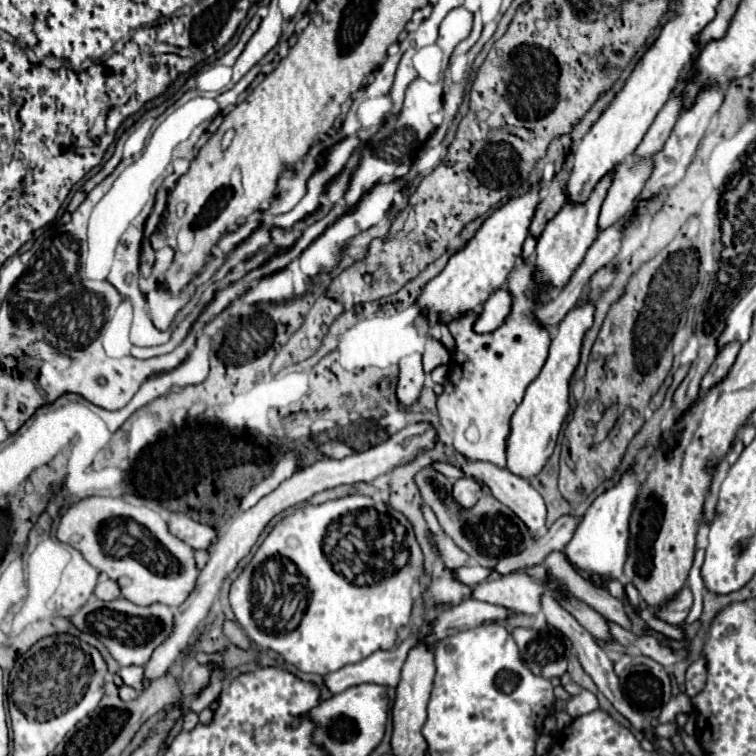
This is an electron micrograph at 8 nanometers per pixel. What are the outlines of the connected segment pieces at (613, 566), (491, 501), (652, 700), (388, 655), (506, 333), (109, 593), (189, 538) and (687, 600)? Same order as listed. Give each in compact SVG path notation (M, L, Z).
M628 471L620 479L618 485L596 497L596 501L590 505L590 509L584 513L576 527L576 535L566 547L568 561L576 567L586 571L588 575L600 575L604 579L620 579L622 567L628 555L628 521L632 515L632 507L638 495L640 483L638 477Z
M432 467L420 469L414 481L420 489L422 501L436 513L436 519L444 533L462 551L466 551L470 559L474 559L474 563L482 567L496 567L496 563L504 559L504 555L516 555L516 551L524 551L524 547L532 541L532 533L528 531L528 527L524 527L524 521L512 509L504 507L498 499L494 499L490 493L482 495L482 499L474 507L466 509L452 499L452 481L442 473L434 471Z
M622 655L614 665L620 687L630 705L650 719L658 719L662 707L672 699L666 669L650 657Z
M410 635L400 647L392 651L376 651L370 657L362 659L360 663L352 663L342 667L340 671L324 675L324 685L330 693L346 691L348 687L362 685L362 683L378 683L396 687L400 681L400 671L406 661L408 651L418 643L416 635Z
M516 259L516 267L510 271L502 289L512 295L512 311L496 331L474 331L480 311L466 311L452 319L450 331L456 349L452 353L444 391L436 403L440 441L444 443L446 436L444 445L454 445L454 449L470 461L490 461L498 467L506 467L510 419L522 403L526 387L544 367L550 347L550 331L534 315L534 309L542 305L542 285L534 281L534 259Z
M102 575L100 581L98 581L98 585L96 585L94 595L98 599L102 599L102 601L112 601L112 599L120 597L120 587L118 587L116 581L112 581L112 579L108 579L108 577Z
M172 513L168 519L168 529L172 535L176 535L180 541L188 543L192 549L208 549L216 541L216 531L208 525L196 523L186 515Z
M682 587L672 599L668 599L664 605L654 609L654 615L670 625L680 625L688 617L688 611L692 607L692 593L688 587Z

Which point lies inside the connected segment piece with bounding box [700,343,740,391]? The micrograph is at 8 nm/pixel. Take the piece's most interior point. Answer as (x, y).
(722, 363)

